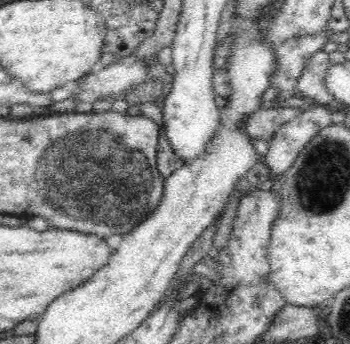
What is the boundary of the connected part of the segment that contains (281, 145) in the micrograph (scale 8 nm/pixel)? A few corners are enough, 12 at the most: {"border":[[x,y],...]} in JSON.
{"border":[[308,105],[271,138],[263,164],[286,173],[332,108]]}

